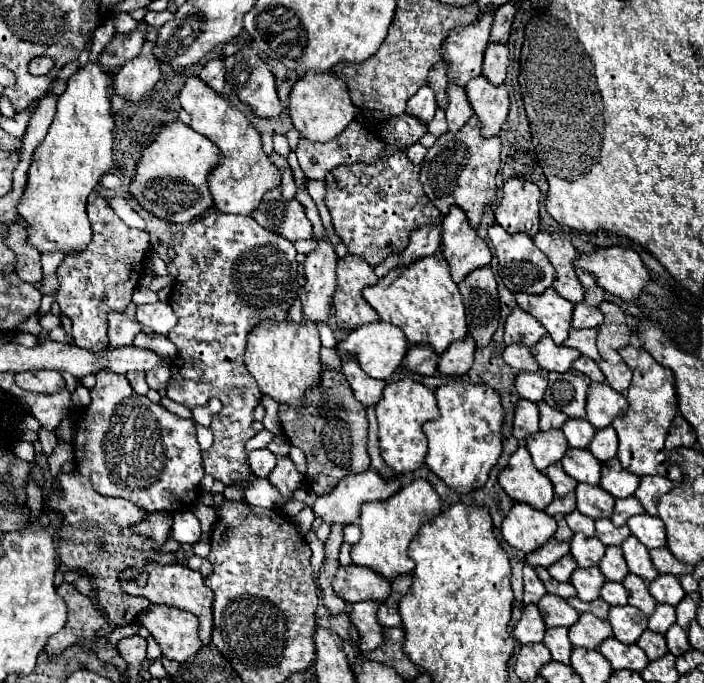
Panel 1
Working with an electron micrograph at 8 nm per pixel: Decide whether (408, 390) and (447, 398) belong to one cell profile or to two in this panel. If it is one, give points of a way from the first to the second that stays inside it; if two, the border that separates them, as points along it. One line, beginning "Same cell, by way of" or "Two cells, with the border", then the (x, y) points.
Two cells, with the border (425, 465), (428, 441), (427, 436), (426, 434), (424, 434), (423, 431), (423, 425), (427, 421), (435, 420), (439, 416), (435, 389)

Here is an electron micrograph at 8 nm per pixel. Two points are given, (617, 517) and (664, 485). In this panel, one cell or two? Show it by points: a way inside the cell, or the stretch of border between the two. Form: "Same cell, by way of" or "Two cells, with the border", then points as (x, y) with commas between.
Two cells, with the border (634, 495), (640, 501), (640, 504), (642, 504), (642, 506), (644, 507), (645, 513)

